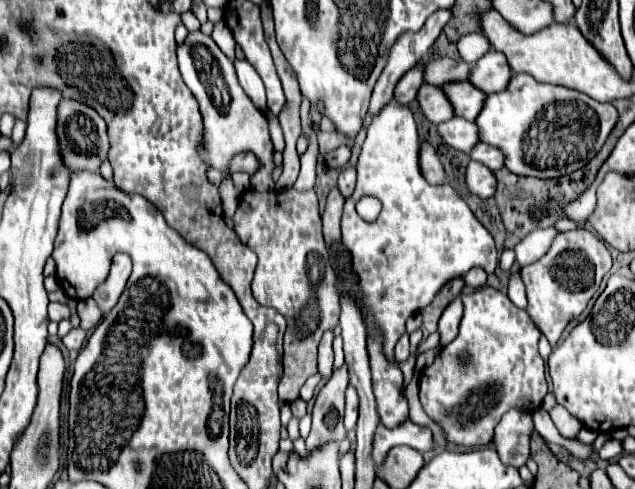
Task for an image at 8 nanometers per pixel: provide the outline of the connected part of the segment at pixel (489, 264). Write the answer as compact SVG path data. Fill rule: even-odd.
M392 101L390 105L386 105L386 109L382 109L378 121L372 121L368 127L368 135L356 165L356 189L346 199L342 215L342 241L352 255L354 271L362 289L362 299L366 301L366 323L372 335L382 335L382 353L392 363L396 363L394 345L406 333L406 319L412 313L426 307L448 279L464 275L470 267L482 267L486 273L492 273L498 265L498 251L492 235L474 217L470 207L458 197L458 193L452 187L434 187L424 179L424 175L420 173L418 155L420 139L414 117L408 107L402 107L396 101ZM360 195L374 195L382 201L382 213L374 223L366 223L364 219L354 215L354 203L356 199L360 199Z

